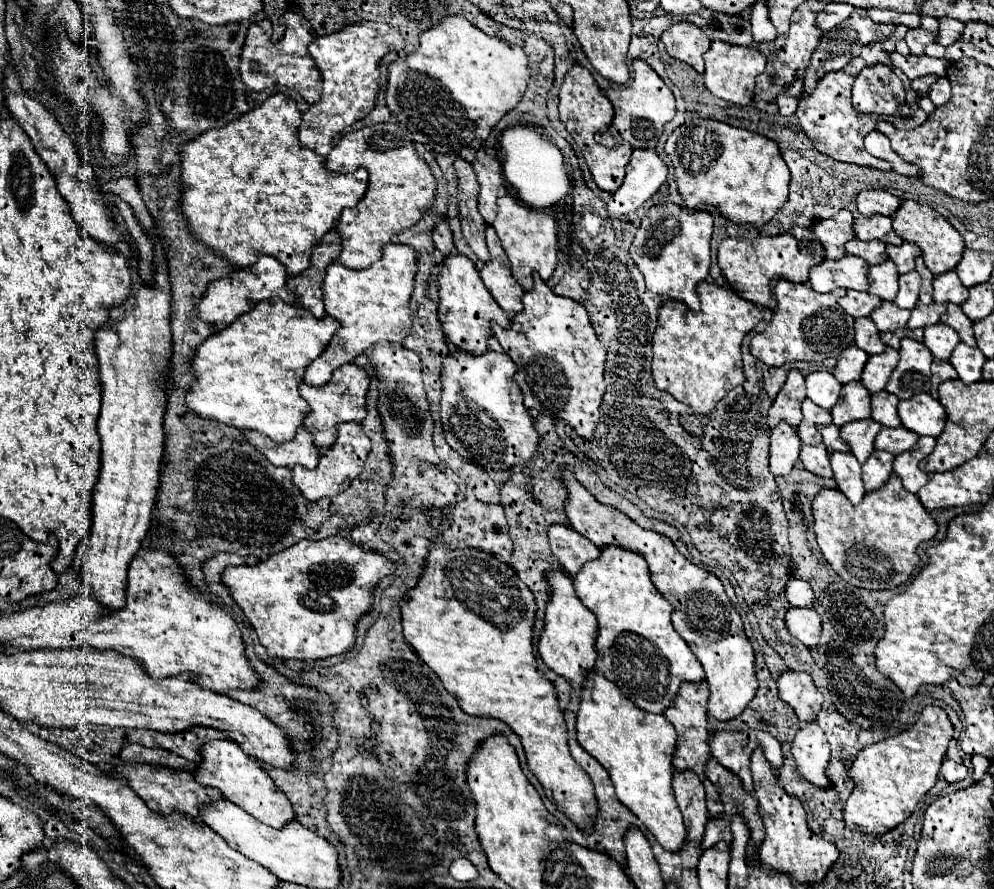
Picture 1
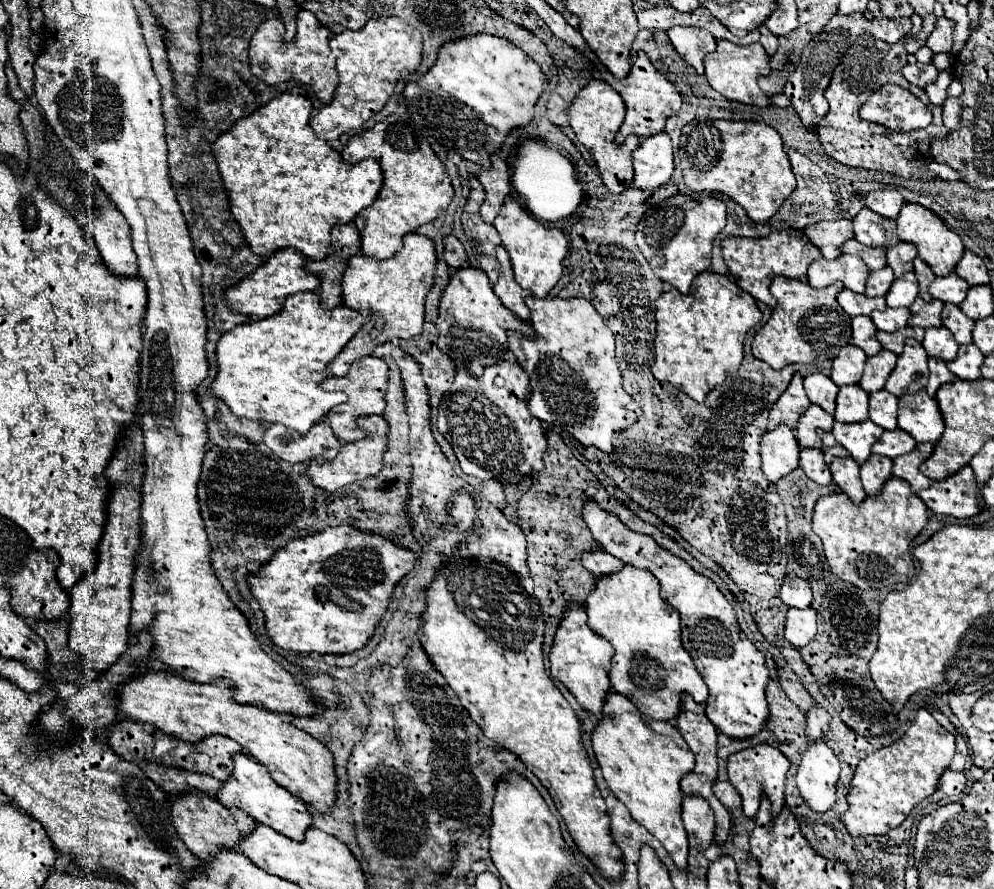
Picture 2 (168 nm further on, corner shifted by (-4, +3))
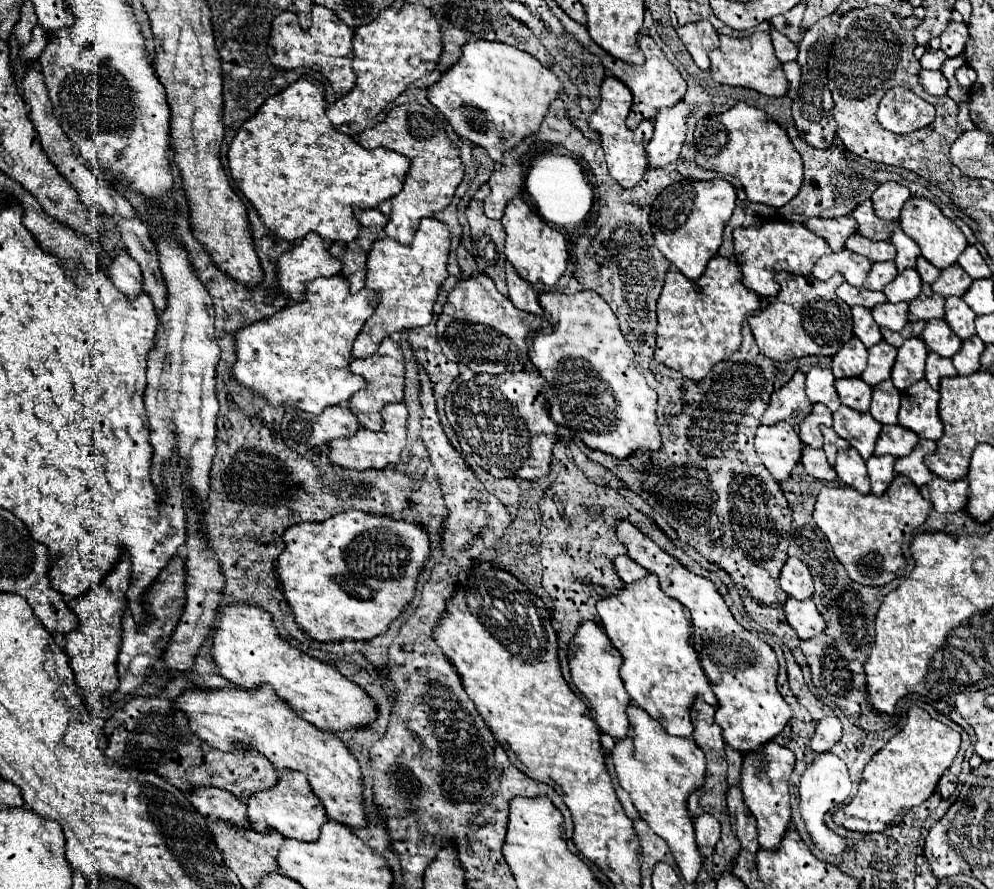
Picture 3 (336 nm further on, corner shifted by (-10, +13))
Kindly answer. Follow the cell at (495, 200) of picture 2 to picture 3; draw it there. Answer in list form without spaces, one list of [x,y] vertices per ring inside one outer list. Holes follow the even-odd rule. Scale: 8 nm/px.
[[[502,166],[492,172],[488,184],[492,192],[484,202],[484,212],[488,218],[502,218],[506,202],[522,190],[522,170],[520,166]]]

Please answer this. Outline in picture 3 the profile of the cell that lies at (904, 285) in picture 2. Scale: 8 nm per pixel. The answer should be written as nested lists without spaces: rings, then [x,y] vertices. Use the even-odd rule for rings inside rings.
[[[906,268],[900,272],[886,288],[884,294],[890,302],[910,302],[914,296],[918,296],[922,290],[922,280],[918,278],[916,268]]]

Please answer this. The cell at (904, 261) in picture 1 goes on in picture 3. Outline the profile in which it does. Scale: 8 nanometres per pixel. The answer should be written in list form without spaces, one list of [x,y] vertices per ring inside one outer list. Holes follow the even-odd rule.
[[[898,226],[894,228],[894,234],[892,234],[890,242],[896,246],[896,252],[898,252],[896,260],[894,260],[898,270],[902,272],[904,268],[914,268],[916,266],[916,258],[920,256],[918,244],[912,238],[908,238]]]

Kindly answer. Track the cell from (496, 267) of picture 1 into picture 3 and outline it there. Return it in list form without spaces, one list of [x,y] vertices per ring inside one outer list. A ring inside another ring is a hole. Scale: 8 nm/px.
[[[506,262],[506,282],[508,282],[508,298],[512,300],[512,304],[524,312],[530,314],[538,314],[542,316],[542,306],[538,304],[538,292],[544,290],[542,284],[536,284],[536,290],[530,282],[526,282],[524,278],[520,278],[514,270],[514,266],[510,266],[510,262]]]

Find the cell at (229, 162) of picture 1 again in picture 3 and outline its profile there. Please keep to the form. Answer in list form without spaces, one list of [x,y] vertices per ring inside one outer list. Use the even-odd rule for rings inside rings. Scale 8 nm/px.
[[[304,77],[298,78],[286,90],[270,96],[260,110],[244,122],[228,150],[230,174],[238,190],[252,202],[264,226],[288,242],[300,240],[310,232],[316,232],[330,242],[354,240],[358,236],[354,208],[376,208],[382,200],[392,198],[402,190],[408,172],[406,156],[386,148],[366,150],[358,146],[350,136],[332,128],[324,108],[324,88]]]

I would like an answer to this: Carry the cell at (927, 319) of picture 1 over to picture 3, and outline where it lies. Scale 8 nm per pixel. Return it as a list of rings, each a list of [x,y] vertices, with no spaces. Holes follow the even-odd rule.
[[[932,294],[932,296],[916,296],[910,302],[910,322],[916,320],[934,320],[934,318],[944,318],[944,298],[940,294]]]

